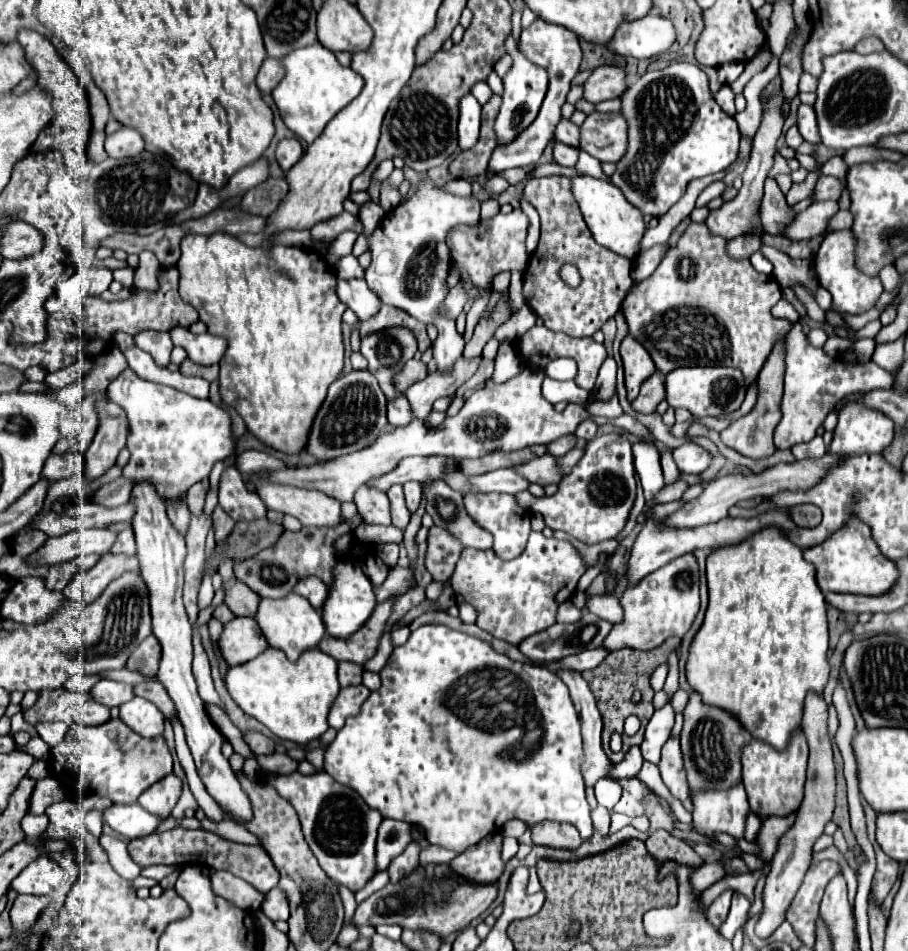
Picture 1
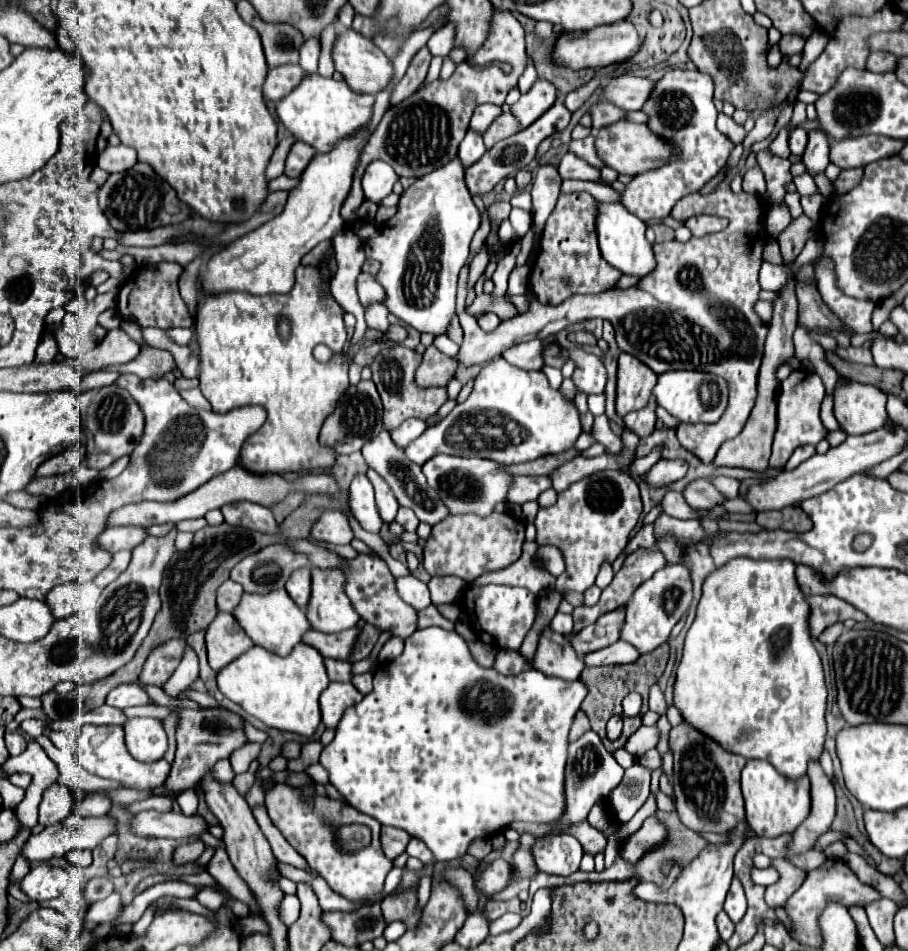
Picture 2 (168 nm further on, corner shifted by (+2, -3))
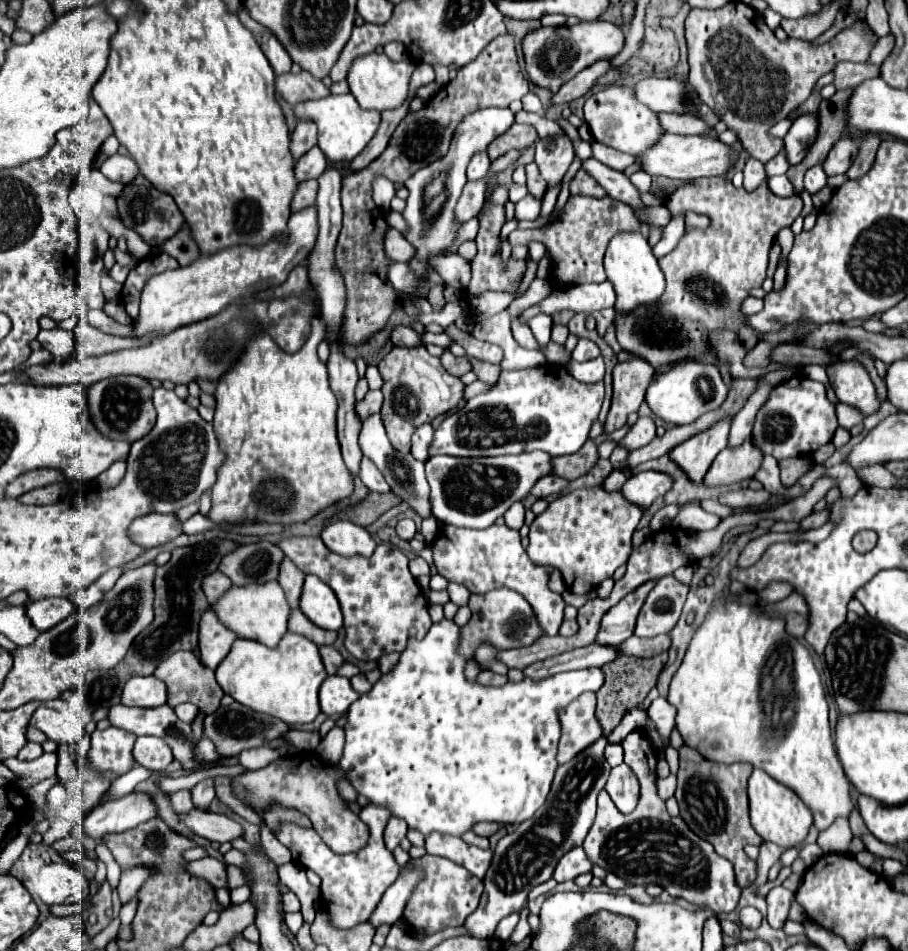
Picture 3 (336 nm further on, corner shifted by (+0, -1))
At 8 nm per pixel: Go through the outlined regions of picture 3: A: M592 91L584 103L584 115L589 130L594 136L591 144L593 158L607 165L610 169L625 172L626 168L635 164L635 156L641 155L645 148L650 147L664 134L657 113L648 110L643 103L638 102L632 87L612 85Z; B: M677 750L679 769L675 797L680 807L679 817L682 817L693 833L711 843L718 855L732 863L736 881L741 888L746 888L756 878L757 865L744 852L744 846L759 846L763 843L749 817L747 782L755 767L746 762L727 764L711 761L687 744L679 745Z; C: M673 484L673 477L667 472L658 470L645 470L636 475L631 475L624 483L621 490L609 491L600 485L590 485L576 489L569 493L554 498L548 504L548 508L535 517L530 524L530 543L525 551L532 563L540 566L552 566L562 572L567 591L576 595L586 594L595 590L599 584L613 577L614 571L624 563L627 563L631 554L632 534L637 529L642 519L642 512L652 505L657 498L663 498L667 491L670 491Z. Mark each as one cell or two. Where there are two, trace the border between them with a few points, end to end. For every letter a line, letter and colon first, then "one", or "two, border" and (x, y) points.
A: two, border (594, 140), (614, 148), (634, 156)
B: one
C: two, border (622, 490), (622, 493), (628, 499), (644, 508)

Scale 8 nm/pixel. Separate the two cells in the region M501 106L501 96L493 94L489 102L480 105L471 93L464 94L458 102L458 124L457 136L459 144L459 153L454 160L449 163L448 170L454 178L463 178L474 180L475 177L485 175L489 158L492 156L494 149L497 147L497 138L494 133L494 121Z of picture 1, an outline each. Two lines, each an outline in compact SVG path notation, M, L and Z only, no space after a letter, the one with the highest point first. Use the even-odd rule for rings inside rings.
M471 93L464 94L458 102L457 136L460 150L475 146L481 128L481 105Z
M493 94L489 102L481 105L481 128L476 145L467 150L460 150L448 165L448 170L454 178L474 180L475 177L485 175L489 158L497 147L493 127L500 106L501 96L497 94Z

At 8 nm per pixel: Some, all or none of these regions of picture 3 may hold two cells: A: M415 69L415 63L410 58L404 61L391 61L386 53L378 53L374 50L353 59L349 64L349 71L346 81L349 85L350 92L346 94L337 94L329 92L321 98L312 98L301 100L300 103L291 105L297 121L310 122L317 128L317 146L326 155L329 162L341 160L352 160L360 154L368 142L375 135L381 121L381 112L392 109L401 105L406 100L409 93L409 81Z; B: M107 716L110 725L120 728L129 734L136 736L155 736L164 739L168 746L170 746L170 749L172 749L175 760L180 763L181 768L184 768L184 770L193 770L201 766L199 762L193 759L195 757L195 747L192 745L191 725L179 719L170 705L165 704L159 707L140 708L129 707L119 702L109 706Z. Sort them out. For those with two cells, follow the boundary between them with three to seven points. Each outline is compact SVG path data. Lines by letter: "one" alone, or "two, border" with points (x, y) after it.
A: two, border (349, 93), (361, 108), (374, 109), (380, 112)
B: one

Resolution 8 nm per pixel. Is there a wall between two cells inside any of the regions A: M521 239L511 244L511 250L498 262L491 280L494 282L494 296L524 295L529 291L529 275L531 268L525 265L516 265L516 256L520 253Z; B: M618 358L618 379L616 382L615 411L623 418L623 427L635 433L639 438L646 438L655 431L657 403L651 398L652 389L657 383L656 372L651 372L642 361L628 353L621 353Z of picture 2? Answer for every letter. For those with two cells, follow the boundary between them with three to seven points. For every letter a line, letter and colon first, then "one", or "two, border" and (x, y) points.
A: two, border (516, 265), (508, 275), (505, 293)
B: two, border (650, 397), (641, 408), (631, 410), (622, 417)

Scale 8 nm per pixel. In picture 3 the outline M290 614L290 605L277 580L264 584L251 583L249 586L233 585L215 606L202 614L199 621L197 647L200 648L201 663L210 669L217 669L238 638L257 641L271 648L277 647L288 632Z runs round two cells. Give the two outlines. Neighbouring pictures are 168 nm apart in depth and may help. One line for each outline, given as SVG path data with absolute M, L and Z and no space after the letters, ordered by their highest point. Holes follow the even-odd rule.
M277 580L259 584L251 583L249 586L233 585L223 598L212 607L219 614L220 620L228 629L232 629L239 638L250 639L268 647L277 647L281 639L288 632L288 620L291 614L290 605L282 586Z
M209 608L199 621L197 647L200 648L201 663L210 669L217 669L238 638L237 633L222 623L219 614Z

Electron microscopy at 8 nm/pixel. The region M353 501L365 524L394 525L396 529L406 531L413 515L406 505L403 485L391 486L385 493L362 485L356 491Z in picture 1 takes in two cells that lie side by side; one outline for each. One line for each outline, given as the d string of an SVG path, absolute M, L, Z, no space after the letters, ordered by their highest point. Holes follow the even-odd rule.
M362 485L354 495L361 520L365 524L390 526L392 523L391 506L386 493Z
M403 485L391 486L385 493L391 506L391 525L400 531L406 531L413 513L410 513L410 509L406 505Z

